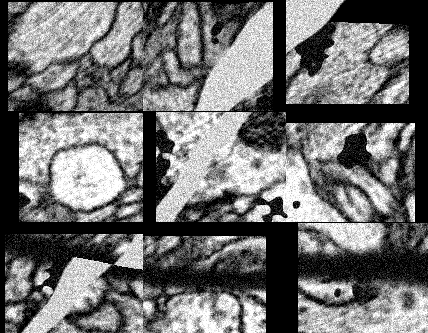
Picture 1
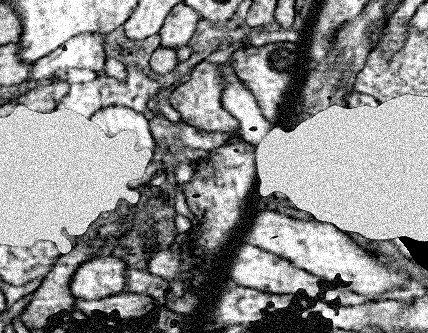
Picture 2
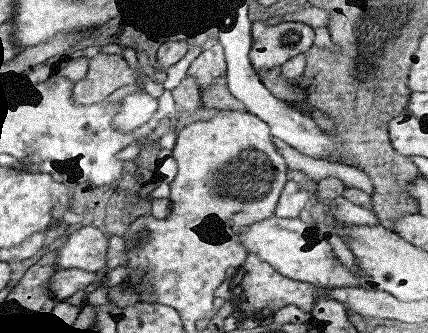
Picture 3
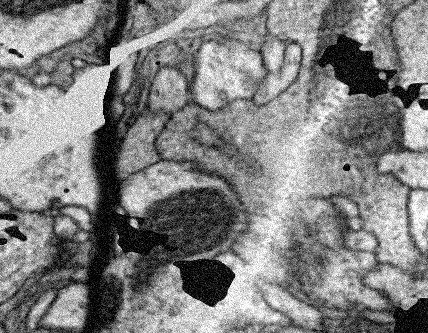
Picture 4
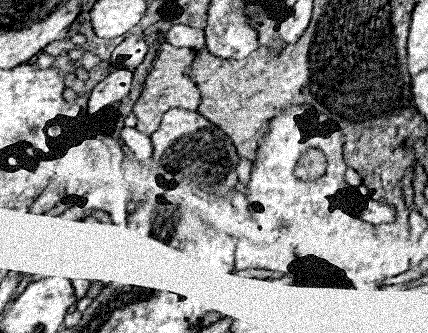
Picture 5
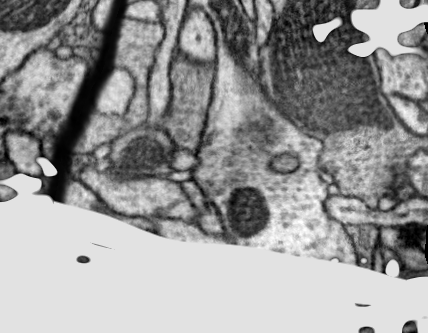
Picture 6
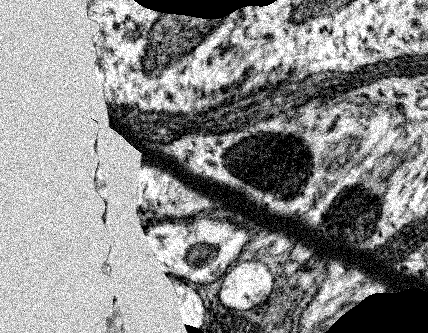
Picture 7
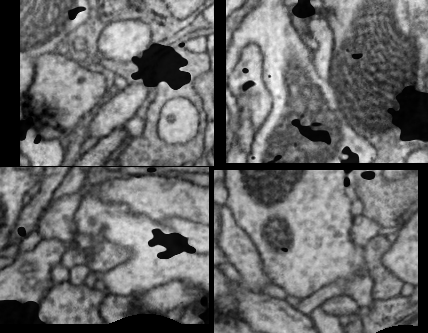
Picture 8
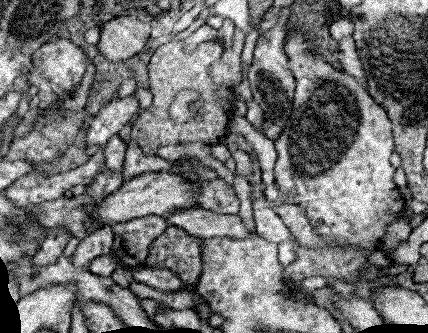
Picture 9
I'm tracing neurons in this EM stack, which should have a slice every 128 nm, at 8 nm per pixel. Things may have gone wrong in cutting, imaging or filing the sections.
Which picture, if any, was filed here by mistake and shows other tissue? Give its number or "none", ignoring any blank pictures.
7

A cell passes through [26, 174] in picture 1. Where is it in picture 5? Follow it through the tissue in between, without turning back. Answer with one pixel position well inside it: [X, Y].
[90, 61]

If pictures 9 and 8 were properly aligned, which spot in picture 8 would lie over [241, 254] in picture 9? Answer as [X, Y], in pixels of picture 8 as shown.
[198, 258]

